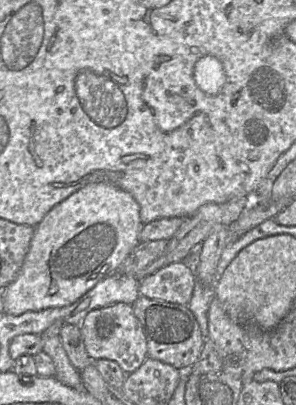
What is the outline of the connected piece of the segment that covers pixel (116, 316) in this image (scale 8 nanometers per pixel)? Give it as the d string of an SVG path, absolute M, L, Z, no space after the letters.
M118 302L94 309L85 316L79 327L86 352L93 362L100 359L113 360L129 374L148 358L146 336L131 304Z

